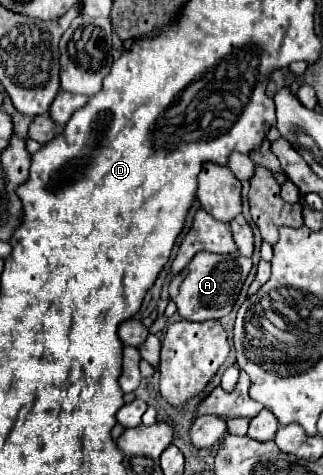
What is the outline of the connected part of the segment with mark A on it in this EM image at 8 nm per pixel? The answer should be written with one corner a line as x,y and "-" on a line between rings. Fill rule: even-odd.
200,251
194,259
170,281
170,299
176,303
178,313
186,321
206,321
220,319
228,315
240,295
240,289
252,269
252,259
242,255
216,255
208,251

